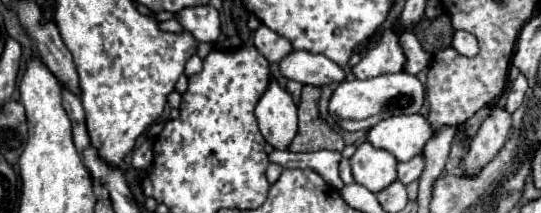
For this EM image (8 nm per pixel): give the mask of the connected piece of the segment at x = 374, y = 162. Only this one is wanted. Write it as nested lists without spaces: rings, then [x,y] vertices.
[[[364,141],[350,159],[354,181],[370,189],[372,193],[382,191],[392,181],[396,181],[396,167],[398,161],[386,149],[378,149]]]

